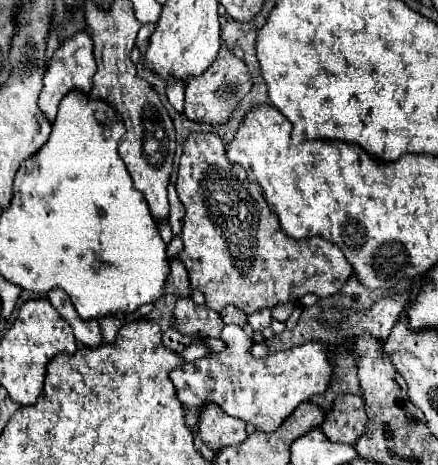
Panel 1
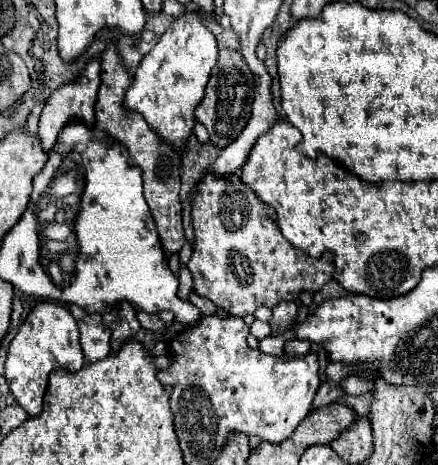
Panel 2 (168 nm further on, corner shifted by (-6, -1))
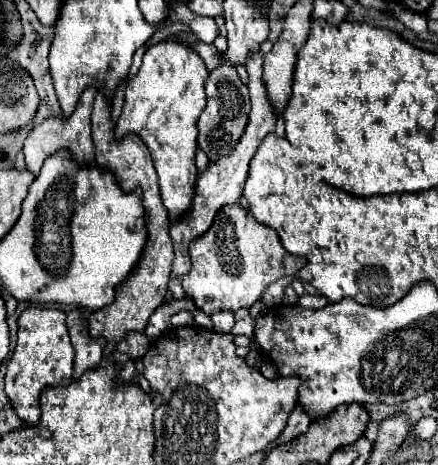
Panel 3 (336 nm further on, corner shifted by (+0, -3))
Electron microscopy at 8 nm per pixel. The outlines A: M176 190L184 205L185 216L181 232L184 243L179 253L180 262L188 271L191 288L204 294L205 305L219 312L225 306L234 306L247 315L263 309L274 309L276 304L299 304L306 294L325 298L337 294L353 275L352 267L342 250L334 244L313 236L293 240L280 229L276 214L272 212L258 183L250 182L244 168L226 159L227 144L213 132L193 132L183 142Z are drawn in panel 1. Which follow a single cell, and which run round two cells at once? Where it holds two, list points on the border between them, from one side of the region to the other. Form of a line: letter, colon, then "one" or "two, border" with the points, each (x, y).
A: one

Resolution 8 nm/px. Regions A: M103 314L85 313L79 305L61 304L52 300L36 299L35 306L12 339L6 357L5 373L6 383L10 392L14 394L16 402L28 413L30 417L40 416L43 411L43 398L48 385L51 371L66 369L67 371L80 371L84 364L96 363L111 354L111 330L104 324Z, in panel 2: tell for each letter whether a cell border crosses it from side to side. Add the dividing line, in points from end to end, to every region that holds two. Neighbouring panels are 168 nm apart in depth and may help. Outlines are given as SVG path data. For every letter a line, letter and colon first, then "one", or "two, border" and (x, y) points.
A: two, border (66, 305), (77, 325), (80, 351), (83, 354), (85, 363)

